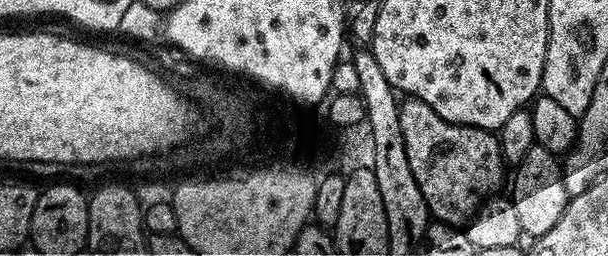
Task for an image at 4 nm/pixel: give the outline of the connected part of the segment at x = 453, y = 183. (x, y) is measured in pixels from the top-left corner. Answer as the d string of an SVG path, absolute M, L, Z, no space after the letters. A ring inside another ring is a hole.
M404 99L400 101L400 122L402 123L402 139L406 143L406 159L410 159L410 171L414 171L414 179L418 179L418 187L422 191L422 195L428 204L428 212L437 221L444 221L447 225L463 226L465 223L472 220L476 216L476 210L497 192L496 189L504 181L504 168L506 162L502 151L500 150L500 138L495 132L479 129L473 125L459 125L453 121L447 121L437 115L432 108L424 101L415 99Z

